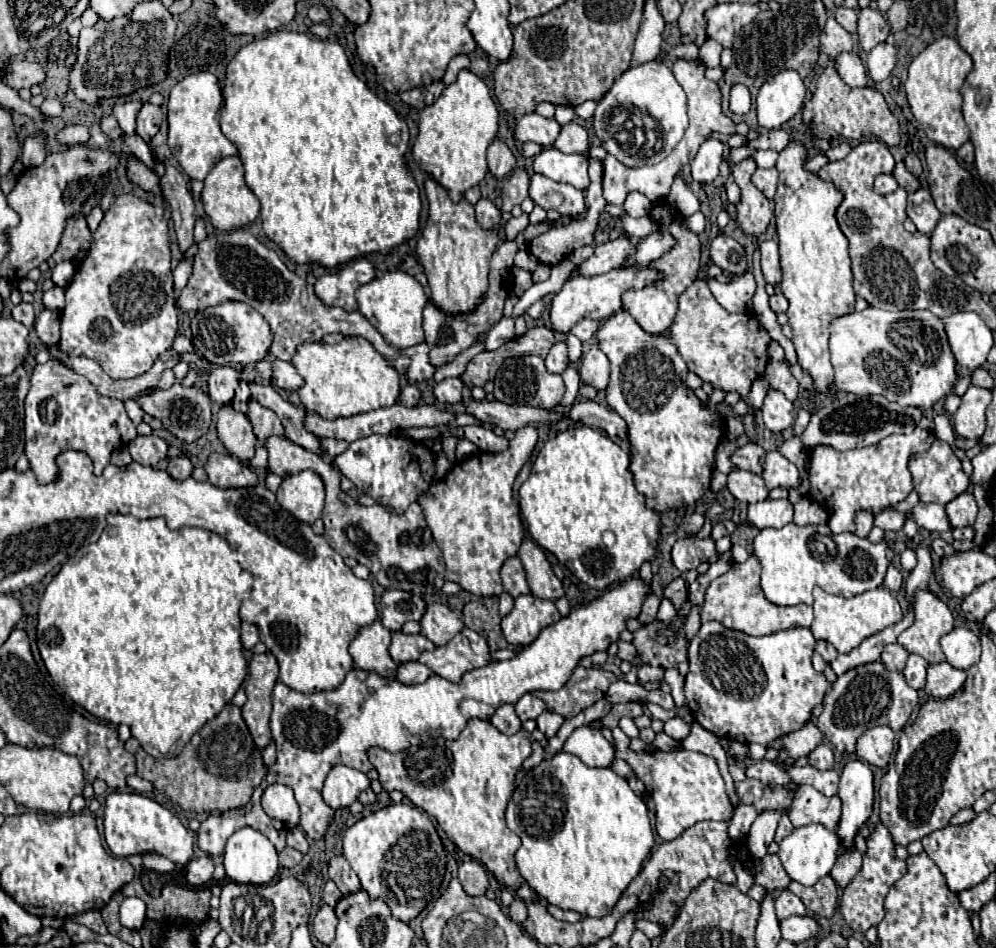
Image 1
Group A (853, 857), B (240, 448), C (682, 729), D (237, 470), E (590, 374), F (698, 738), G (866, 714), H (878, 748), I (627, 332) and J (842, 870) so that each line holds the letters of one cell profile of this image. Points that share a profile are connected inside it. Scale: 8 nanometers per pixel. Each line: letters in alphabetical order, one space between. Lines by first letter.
A J
B
C
D
E
F
G
H
I

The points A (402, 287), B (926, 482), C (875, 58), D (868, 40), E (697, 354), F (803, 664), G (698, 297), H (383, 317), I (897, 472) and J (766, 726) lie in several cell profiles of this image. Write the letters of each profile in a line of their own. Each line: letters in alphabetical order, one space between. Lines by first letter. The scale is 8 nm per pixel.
A H
B
C
D
E G
F J
I

